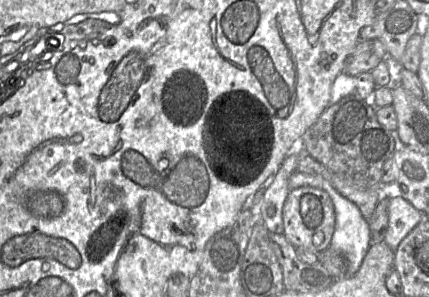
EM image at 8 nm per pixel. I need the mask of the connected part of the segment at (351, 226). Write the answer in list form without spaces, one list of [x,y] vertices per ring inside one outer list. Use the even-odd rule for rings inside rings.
[[[295,171],[288,180],[289,189],[311,186],[323,189],[328,193],[334,204],[335,230],[329,247],[343,255],[348,263],[348,276],[353,276],[360,268],[362,261],[371,245],[371,233],[368,221],[363,217],[358,206],[342,196],[327,180],[319,175],[311,175]]]

